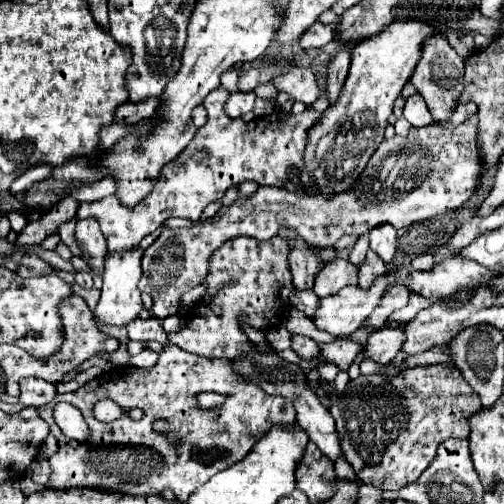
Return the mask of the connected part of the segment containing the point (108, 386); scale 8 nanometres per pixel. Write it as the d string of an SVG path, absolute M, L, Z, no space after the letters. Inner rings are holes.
M166 345L164 351L162 351L162 359L152 367L152 369L138 369L138 367L118 367L118 369L112 369L112 371L106 371L102 377L96 377L92 381L88 381L84 387L80 387L78 391L72 391L72 393L64 393L64 395L58 395L56 397L58 401L70 401L72 405L80 407L80 411L84 413L84 419L86 423L90 423L90 439L92 443L90 445L84 445L84 447L60 447L60 451L56 453L56 457L50 459L50 467L52 467L52 479L46 487L104 487L106 485L106 469L102 469L98 457L96 457L96 451L100 449L124 449L124 447L130 447L130 449L150 449L150 451L156 451L158 455L162 455L164 459L170 457L170 443L168 443L168 437L164 433L156 433L154 431L154 421L158 419L164 419L170 423L170 433L168 435L178 435L178 439L182 439L182 447L178 451L178 457L180 453L186 455L184 457L184 469L182 465L178 463L176 459L176 477L174 477L174 471L170 473L170 487L176 495L178 501L186 503L186 499L190 497L190 493L206 483L212 475L216 475L218 471L224 471L226 467L230 467L232 463L236 461L242 461L248 451L254 447L254 443L266 435L266 431L270 431L274 425L292 425L296 421L296 415L294 415L294 407L292 403L286 399L286 397L276 397L276 395L268 395L264 393L258 385L252 385L252 383L246 383L242 381L240 383L240 377L238 373L232 369L232 361L230 359L202 359L200 355L190 355L186 351L182 351L180 347L176 345ZM202 391L214 391L214 393L222 393L226 395L226 403L214 407L214 409L202 409L196 401L196 395L202 393ZM104 397L110 397L112 401L116 401L120 407L124 409L130 409L130 407L140 407L144 411L144 419L140 421L132 421L128 419L126 415L120 419L120 421L114 421L114 423L100 423L94 419L92 415L92 405L98 401L98 399L104 399ZM202 453L210 453L210 463L204 463L206 457L202 457Z

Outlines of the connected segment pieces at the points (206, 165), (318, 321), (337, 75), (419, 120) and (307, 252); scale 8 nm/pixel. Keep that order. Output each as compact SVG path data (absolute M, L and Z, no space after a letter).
M218 87L204 99L202 105L208 111L208 123L198 129L196 137L176 159L162 167L154 191L134 209L122 205L114 195L80 205L76 217L94 217L100 223L110 253L122 253L130 247L138 247L146 235L156 231L160 223L170 217L198 221L206 205L220 201L230 187L238 187L242 181L284 187L290 181L292 169L298 169L302 187L316 187L314 175L306 169L304 151L308 147L308 131L322 119L322 113L312 109L306 109L300 115L274 111L266 117L256 117L246 123L242 119L226 117L222 111L226 93L228 91L224 87Z
M388 273L386 277L378 279L378 283L374 283L374 287L370 287L370 291L362 291L360 287L344 287L338 295L330 295L320 299L318 309L312 315L312 321L318 329L332 333L332 335L350 335L354 333L374 311L374 307L378 305L378 299L382 297L382 291L386 291L386 287L394 281L394 273Z
M342 49L342 51L336 55L336 59L330 63L328 73L326 73L330 105L334 105L334 103L338 101L338 95L340 95L340 91L342 91L342 87L344 87L348 69L350 69L350 51L348 51L348 49Z
M418 93L406 99L404 117L414 127L426 127L426 125L430 125L434 121L432 115L430 115L430 111L428 111L428 107L426 107L426 101Z
M278 231L278 235L286 235L286 239L294 239L294 255L290 255L290 271L294 277L294 287L298 291L312 289L314 277L324 267L322 259L318 259L318 255L314 255L310 245L306 245L304 239L296 237L294 231Z

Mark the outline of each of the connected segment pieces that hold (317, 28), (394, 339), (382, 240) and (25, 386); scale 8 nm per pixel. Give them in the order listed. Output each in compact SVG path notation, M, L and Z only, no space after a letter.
M314 23L314 27L310 27L310 31L306 31L306 35L302 35L300 39L300 47L302 49L312 49L312 47L324 47L326 43L330 43L334 39L334 31L336 25L324 25L324 23Z
M384 327L370 335L362 351L362 359L372 359L380 365L386 365L398 355L398 347L402 347L402 327Z
M390 225L376 227L370 231L370 249L386 263L390 265L394 261L396 253L396 229Z
M28 377L20 379L20 405L24 407L42 407L50 401L54 401L56 387L52 383L46 383L44 379L38 377Z

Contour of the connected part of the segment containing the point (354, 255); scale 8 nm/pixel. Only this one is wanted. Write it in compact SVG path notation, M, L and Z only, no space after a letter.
M360 235L348 259L350 259L352 263L360 263L360 261L364 259L364 255L366 255L366 251L368 251L368 235Z

